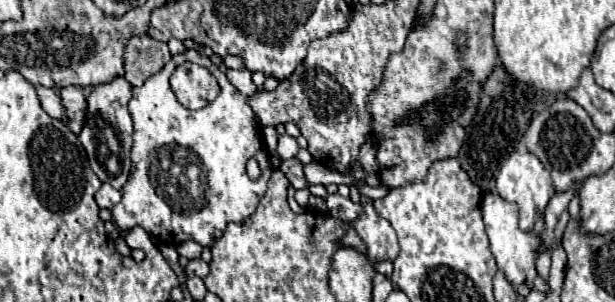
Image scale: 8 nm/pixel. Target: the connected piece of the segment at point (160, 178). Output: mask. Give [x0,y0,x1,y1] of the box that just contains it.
[112,48,272,246]

